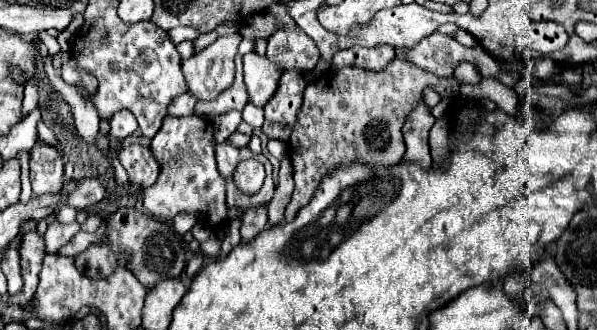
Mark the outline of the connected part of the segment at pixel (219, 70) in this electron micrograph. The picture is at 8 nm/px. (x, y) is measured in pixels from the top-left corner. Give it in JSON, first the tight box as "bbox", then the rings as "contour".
{"bbox":[181,35,241,101],"contour":[[[223,35],[201,53],[195,53],[189,59],[181,61],[189,93],[197,101],[215,99],[233,83],[233,59],[237,55],[239,43],[241,35]]]}

